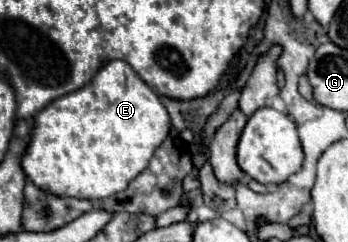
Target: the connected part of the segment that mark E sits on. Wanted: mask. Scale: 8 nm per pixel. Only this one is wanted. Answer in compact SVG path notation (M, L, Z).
M110 61L94 75L92 83L74 93L58 97L34 119L36 127L32 131L28 151L22 159L22 167L28 179L36 187L42 187L52 195L88 201L100 201L118 191L124 191L128 183L148 167L154 151L164 143L172 129L170 115L162 105L160 97L124 61Z

